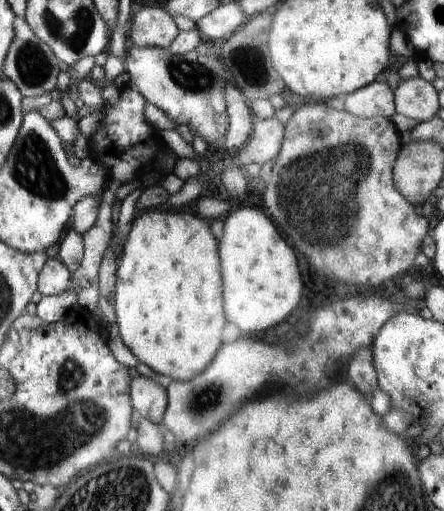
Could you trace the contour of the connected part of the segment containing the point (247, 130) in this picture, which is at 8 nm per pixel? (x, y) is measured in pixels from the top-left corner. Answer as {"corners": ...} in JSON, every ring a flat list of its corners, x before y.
{"corners":[[231,84,225,85,225,102,228,121,230,122,228,133,223,142,223,148,231,153,231,148,240,148,247,142,253,132,253,122,248,101,240,89]]}

